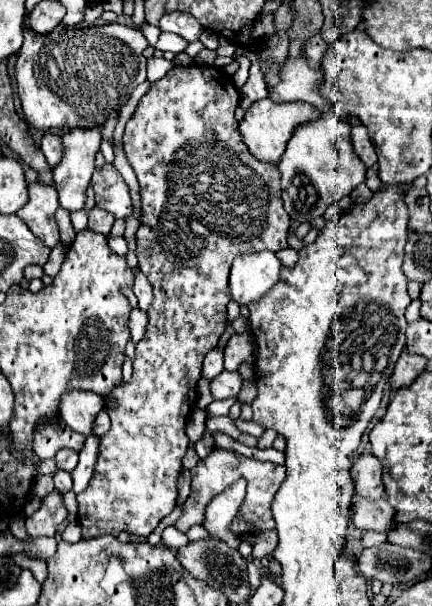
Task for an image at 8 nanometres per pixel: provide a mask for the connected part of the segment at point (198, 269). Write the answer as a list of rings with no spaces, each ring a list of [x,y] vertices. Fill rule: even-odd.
[[[189,65],[189,67],[173,67],[163,79],[155,81],[153,87],[143,95],[143,99],[139,101],[133,117],[127,121],[125,127],[125,135],[123,135],[123,151],[127,155],[127,161],[131,163],[139,185],[141,185],[141,199],[143,199],[143,215],[141,215],[141,227],[137,231],[137,257],[139,257],[139,269],[147,275],[147,279],[153,285],[153,303],[147,311],[149,315],[149,325],[147,325],[147,333],[145,337],[135,345],[135,361],[133,361],[133,377],[131,381],[125,385],[121,383],[117,389],[111,391],[109,399],[107,399],[107,411],[111,417],[111,429],[107,435],[101,437],[101,445],[99,445],[99,459],[95,465],[95,473],[93,479],[89,481],[87,489],[83,493],[77,495],[79,501],[79,525],[83,529],[83,539],[93,539],[93,537],[101,537],[101,535],[117,535],[121,531],[129,531],[135,533],[139,537],[147,537],[157,523],[167,517],[177,503],[177,477],[179,471],[183,469],[181,461],[187,453],[189,447],[189,437],[185,435],[185,423],[187,417],[191,413],[191,403],[197,403],[197,381],[201,379],[201,367],[203,367],[203,357],[217,347],[219,337],[225,331],[225,319],[227,319],[227,303],[231,301],[229,297],[229,269],[231,263],[237,255],[241,253],[257,253],[257,251],[281,251],[287,249],[287,235],[289,235],[289,215],[283,209],[283,201],[281,201],[281,173],[277,169],[277,165],[273,163],[261,163],[259,159],[255,159],[247,145],[243,143],[243,139],[239,139],[239,131],[237,131],[237,121],[235,121],[235,109],[239,103],[239,91],[233,85],[233,79],[229,77],[229,83],[225,81],[225,77],[229,77],[217,67],[209,67],[209,65]],[[211,97],[225,97],[225,103],[211,103]],[[111,399],[117,399],[119,405],[117,409],[113,409],[109,405]]]

